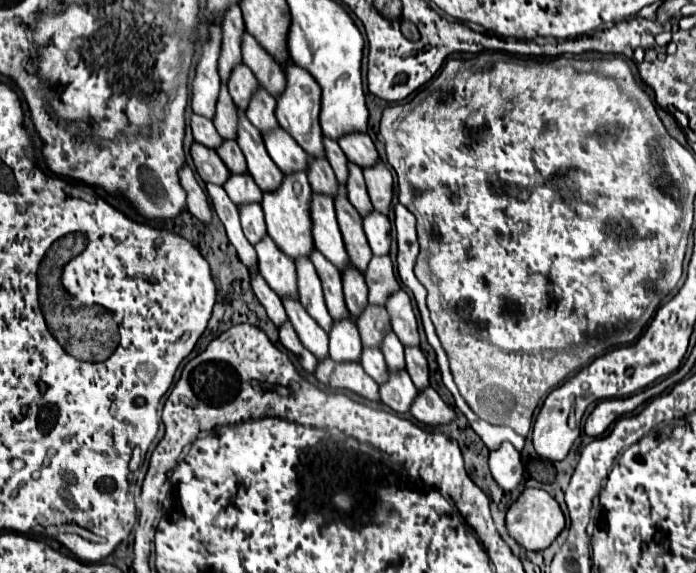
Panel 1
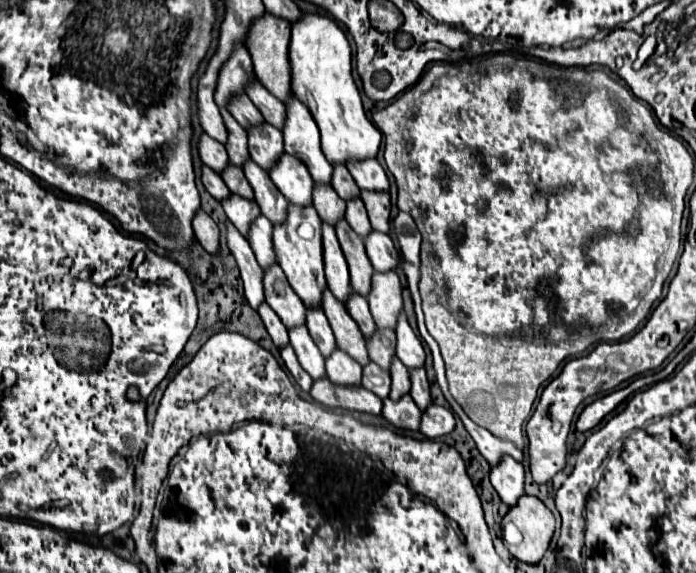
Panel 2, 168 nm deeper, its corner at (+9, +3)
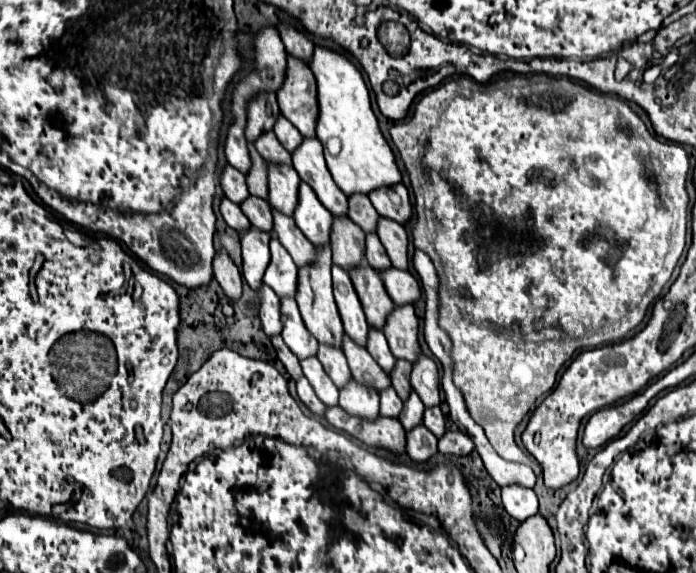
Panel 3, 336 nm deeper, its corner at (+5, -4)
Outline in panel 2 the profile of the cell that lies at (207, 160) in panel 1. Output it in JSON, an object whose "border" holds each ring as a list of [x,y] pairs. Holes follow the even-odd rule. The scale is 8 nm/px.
{"border":[[[202,167],[202,183],[204,183],[204,187],[208,189],[208,193],[216,199],[216,201],[224,201],[224,199],[228,199],[232,193],[230,193],[230,189],[224,185],[224,181],[222,181],[222,177],[220,175],[214,175],[214,171],[210,171],[210,167]]]}

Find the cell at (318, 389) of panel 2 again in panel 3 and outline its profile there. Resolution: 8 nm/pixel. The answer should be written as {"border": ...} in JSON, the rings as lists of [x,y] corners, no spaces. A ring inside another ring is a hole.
{"border":[[[328,406],[324,416],[334,428],[360,438],[368,446],[382,446],[392,452],[404,452],[406,430],[398,422],[398,418],[378,416],[376,420],[362,420],[358,416],[346,414],[346,410],[342,410],[340,406]]]}

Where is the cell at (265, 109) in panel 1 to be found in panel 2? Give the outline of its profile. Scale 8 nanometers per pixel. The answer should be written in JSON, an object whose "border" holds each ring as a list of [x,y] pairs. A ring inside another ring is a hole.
{"border":[[[272,125],[254,127],[254,131],[248,131],[248,149],[252,161],[264,171],[270,171],[284,153],[282,131]]]}

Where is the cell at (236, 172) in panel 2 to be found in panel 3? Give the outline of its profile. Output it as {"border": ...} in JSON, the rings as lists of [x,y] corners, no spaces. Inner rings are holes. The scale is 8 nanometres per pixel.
{"border":[[[248,196],[242,204],[240,204],[242,212],[246,214],[246,218],[250,220],[250,224],[258,226],[260,230],[268,230],[272,232],[272,214],[270,214],[270,204],[258,196]]]}

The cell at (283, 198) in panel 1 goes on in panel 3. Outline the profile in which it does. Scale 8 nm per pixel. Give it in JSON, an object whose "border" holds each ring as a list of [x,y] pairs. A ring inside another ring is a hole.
{"border":[[[314,246],[318,250],[318,262],[314,262],[314,266],[304,266],[298,270],[298,308],[302,314],[302,320],[306,324],[306,328],[316,336],[318,342],[324,344],[334,344],[340,346],[342,336],[344,336],[344,328],[342,328],[342,320],[340,314],[336,310],[334,304],[334,296],[332,296],[332,278],[330,278],[330,268],[332,268],[332,254],[330,254],[330,246]]]}

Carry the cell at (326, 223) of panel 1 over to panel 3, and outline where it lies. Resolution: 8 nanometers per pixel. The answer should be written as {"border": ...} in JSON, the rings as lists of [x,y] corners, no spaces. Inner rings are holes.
{"border":[[[332,266],[332,280],[334,280],[334,298],[338,304],[338,312],[346,334],[360,346],[366,346],[366,336],[370,326],[366,322],[362,304],[356,296],[356,290],[352,286],[348,272],[342,270],[340,266]]]}

